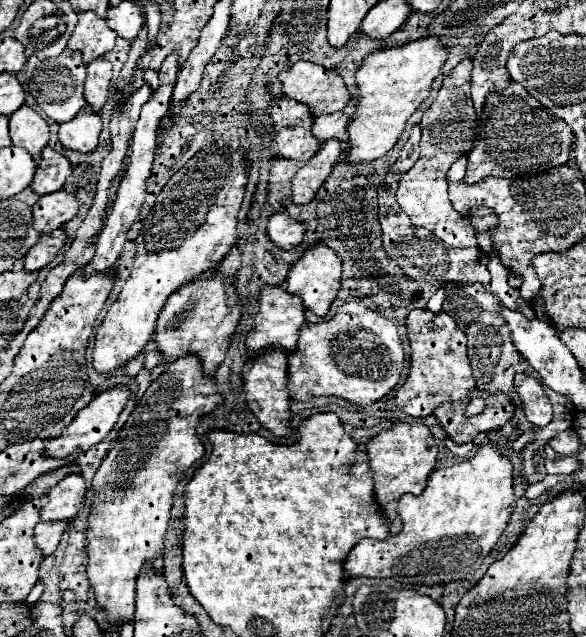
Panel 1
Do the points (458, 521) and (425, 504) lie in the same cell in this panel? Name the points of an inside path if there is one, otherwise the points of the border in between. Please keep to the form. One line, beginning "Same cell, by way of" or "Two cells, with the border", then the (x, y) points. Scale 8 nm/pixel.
Same cell, by way of (458, 518)

